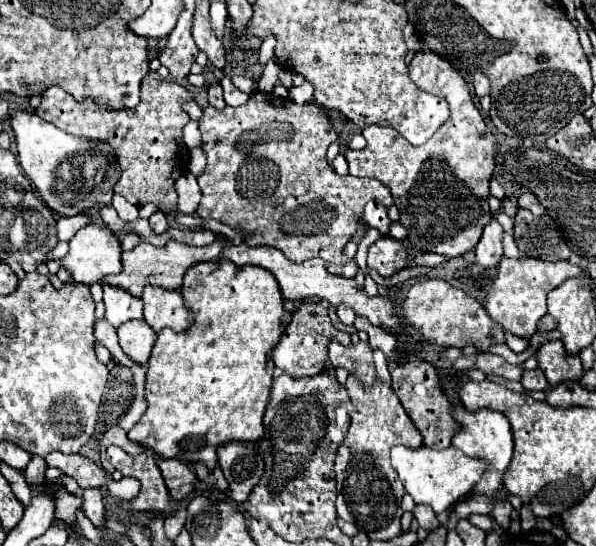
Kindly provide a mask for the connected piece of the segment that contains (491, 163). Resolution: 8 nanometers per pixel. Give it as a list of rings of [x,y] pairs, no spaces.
[[[417,52],[413,62],[409,64],[409,78],[415,82],[417,88],[437,94],[439,98],[445,98],[449,104],[449,118],[447,122],[423,144],[423,146],[411,146],[403,136],[399,136],[393,128],[389,126],[369,126],[363,130],[363,136],[367,140],[367,146],[363,150],[351,150],[347,148],[345,158],[349,164],[349,174],[351,176],[363,176],[363,178],[375,178],[387,186],[391,186],[393,202],[399,208],[399,222],[409,230],[409,244],[423,250],[423,252],[433,252],[441,254],[447,260],[463,256],[465,252],[473,250],[481,238],[481,232],[487,222],[493,220],[493,214],[489,210],[487,198],[489,198],[489,180],[495,170],[495,160],[493,160],[493,144],[495,138],[491,130],[487,128],[483,116],[475,108],[469,86],[461,78],[461,74],[443,58],[437,54],[427,52]]]

